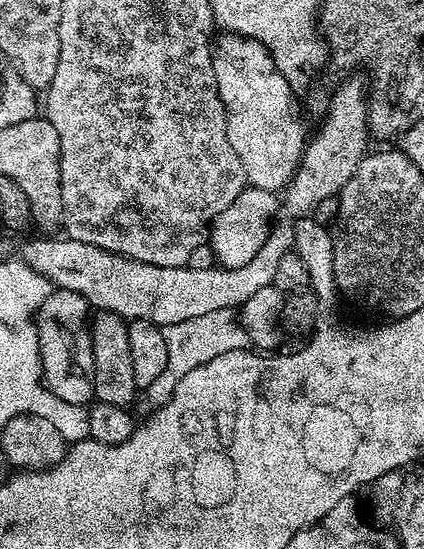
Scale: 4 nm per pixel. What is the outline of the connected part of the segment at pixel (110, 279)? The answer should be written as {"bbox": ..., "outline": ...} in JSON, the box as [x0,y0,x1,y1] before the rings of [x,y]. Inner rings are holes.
{"bbox":[21,78,368,326],"outline":[[[350,78],[330,100],[330,111],[322,122],[318,131],[313,131],[312,137],[307,141],[306,148],[302,152],[302,163],[296,168],[292,180],[286,185],[281,195],[279,210],[275,215],[268,236],[260,251],[252,256],[247,264],[240,268],[223,266],[209,266],[204,270],[194,270],[188,265],[176,268],[163,268],[160,265],[144,264],[140,260],[125,258],[119,254],[108,252],[104,248],[96,248],[96,244],[80,244],[80,240],[72,240],[65,236],[38,236],[31,242],[22,246],[21,261],[29,264],[40,276],[50,281],[51,287],[68,292],[76,292],[84,296],[84,300],[90,303],[95,311],[116,313],[125,320],[148,320],[158,326],[166,326],[182,320],[197,318],[207,312],[220,309],[240,308],[249,297],[260,289],[273,285],[277,267],[282,256],[293,251],[295,242],[295,226],[301,218],[313,215],[316,204],[341,194],[344,184],[352,178],[356,168],[362,163],[362,159],[368,153],[366,138],[368,139],[368,127],[366,125],[366,108],[368,105],[368,90],[358,78]]]}

